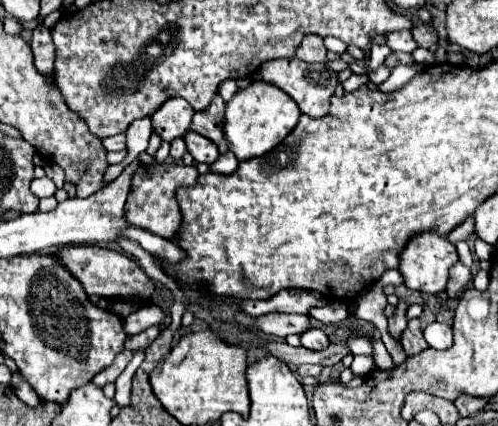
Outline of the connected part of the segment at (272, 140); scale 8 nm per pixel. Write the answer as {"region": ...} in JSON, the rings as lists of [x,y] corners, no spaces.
{"region":[[[252,82],[248,88],[238,90],[230,102],[226,102],[226,118],[224,118],[224,134],[234,156],[242,160],[250,160],[262,156],[276,148],[296,126],[300,118],[300,108],[286,92],[266,82]]]}

